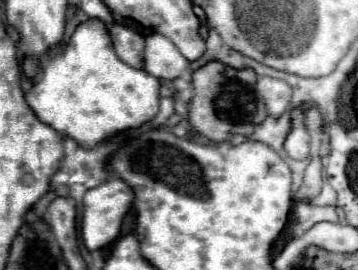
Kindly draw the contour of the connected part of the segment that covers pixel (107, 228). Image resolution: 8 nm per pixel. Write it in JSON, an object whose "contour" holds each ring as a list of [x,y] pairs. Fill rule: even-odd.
{"contour":[[[110,177],[84,195],[82,239],[90,251],[112,243],[120,235],[122,219],[134,201],[134,193],[122,179]]]}

